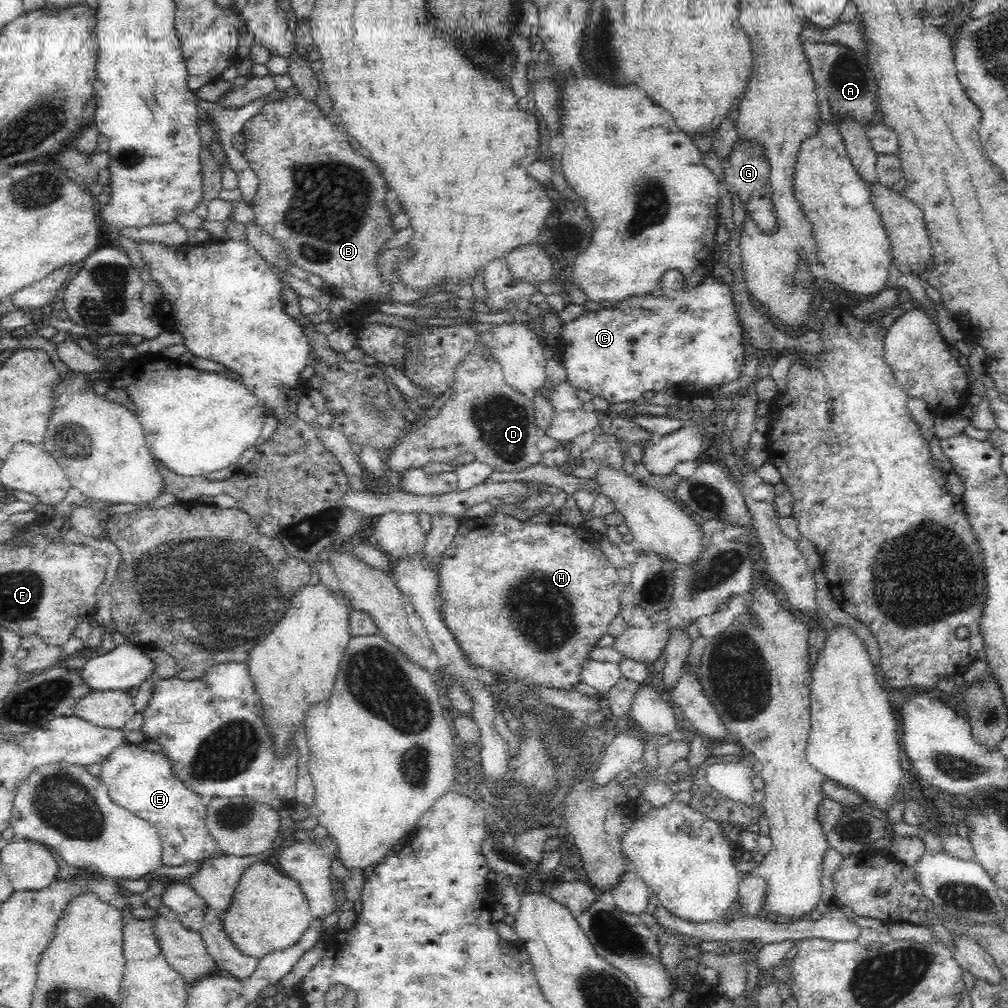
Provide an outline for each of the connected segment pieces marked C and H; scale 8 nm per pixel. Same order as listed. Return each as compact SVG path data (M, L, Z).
M671 269L653 292L644 298L628 297L618 302L616 310L586 311L562 327L562 340L558 344L564 348L562 364L566 379L574 388L600 396L609 404L642 398L648 390L668 391L688 399L702 388L726 385L740 376L745 368L743 327L736 316L733 291L726 283L716 282L709 276L688 289L682 274Z
M491 513L484 517L464 518L454 537L442 555L439 564L439 593L442 600L441 615L449 632L452 632L456 643L474 668L482 668L488 672L496 672L500 680L522 680L530 686L548 686L560 691L571 691L578 684L583 664L588 661L589 653L596 647L596 642L608 631L609 625L619 614L618 596L622 592L622 582L616 575L617 568L600 550L601 535L584 529L574 530L571 526L562 526L561 522L544 526L544 524L520 524L512 515Z

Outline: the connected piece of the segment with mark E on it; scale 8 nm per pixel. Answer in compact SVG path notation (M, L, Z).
M134 743L121 745L102 761L100 778L114 803L156 828L162 843L162 865L196 862L216 852L216 841L209 834L205 824L205 801L175 776L172 763L163 754L146 752Z

